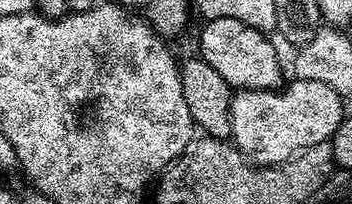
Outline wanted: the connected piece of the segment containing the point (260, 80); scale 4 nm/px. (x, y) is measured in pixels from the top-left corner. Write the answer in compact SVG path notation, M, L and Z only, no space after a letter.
M212 19L203 24L198 37L197 52L230 85L231 90L277 89L283 84L282 61L271 38L258 29L248 27L240 19Z

